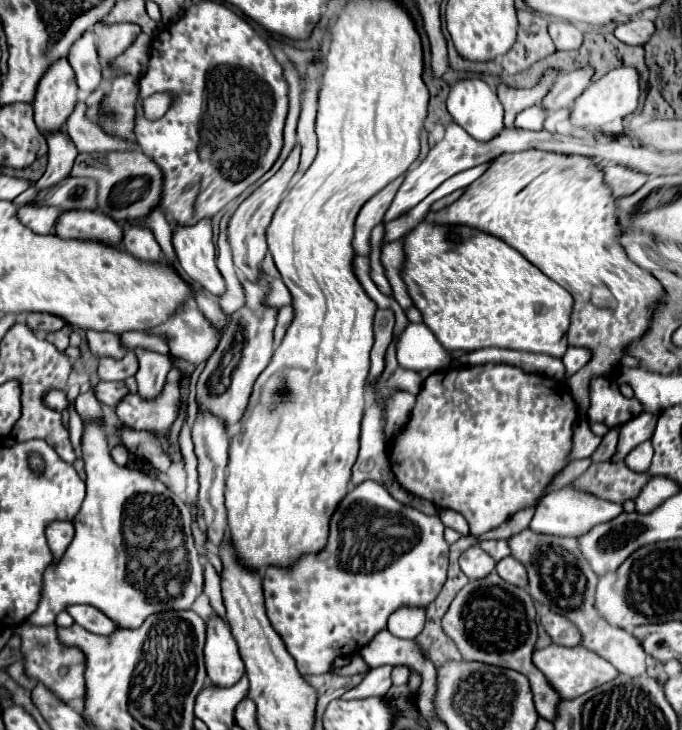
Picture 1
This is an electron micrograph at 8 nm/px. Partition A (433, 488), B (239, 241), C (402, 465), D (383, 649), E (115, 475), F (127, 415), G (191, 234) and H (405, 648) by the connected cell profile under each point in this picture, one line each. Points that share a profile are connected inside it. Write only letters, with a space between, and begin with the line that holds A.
A C
B
D H
E
F
G

